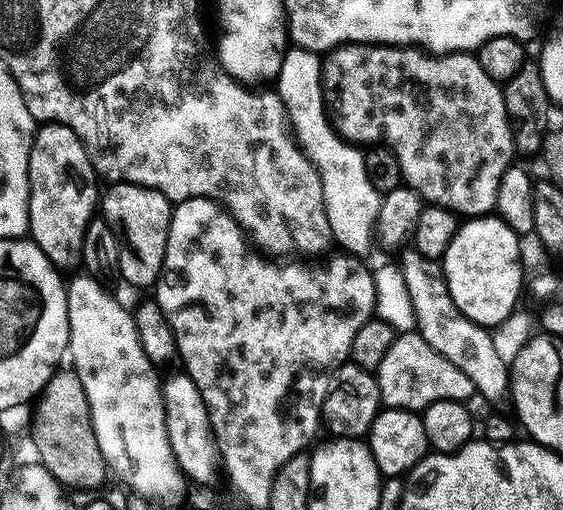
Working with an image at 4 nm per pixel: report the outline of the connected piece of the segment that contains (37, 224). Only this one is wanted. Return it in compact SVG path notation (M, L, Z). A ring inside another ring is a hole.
M42 124L34 134L28 160L30 177L30 228L29 237L48 256L60 272L82 266L84 232L95 217L100 202L94 165L90 162L84 144L70 126Z

